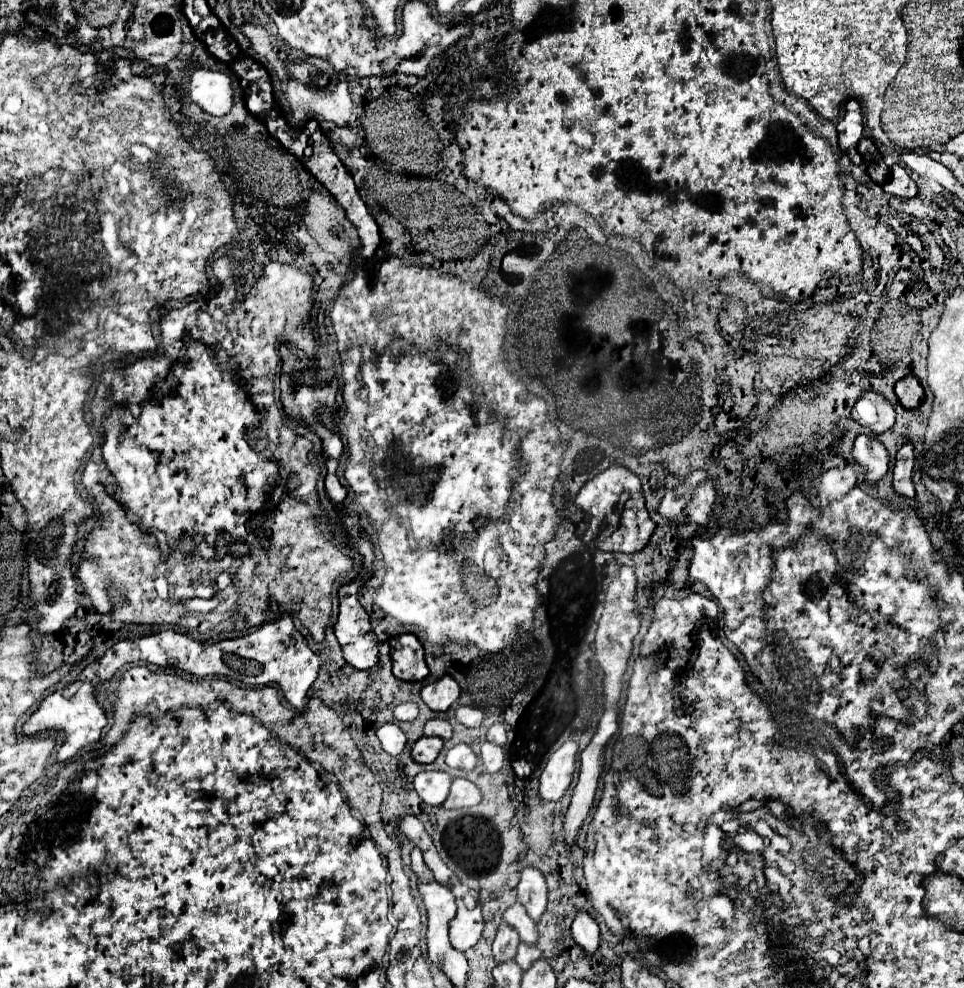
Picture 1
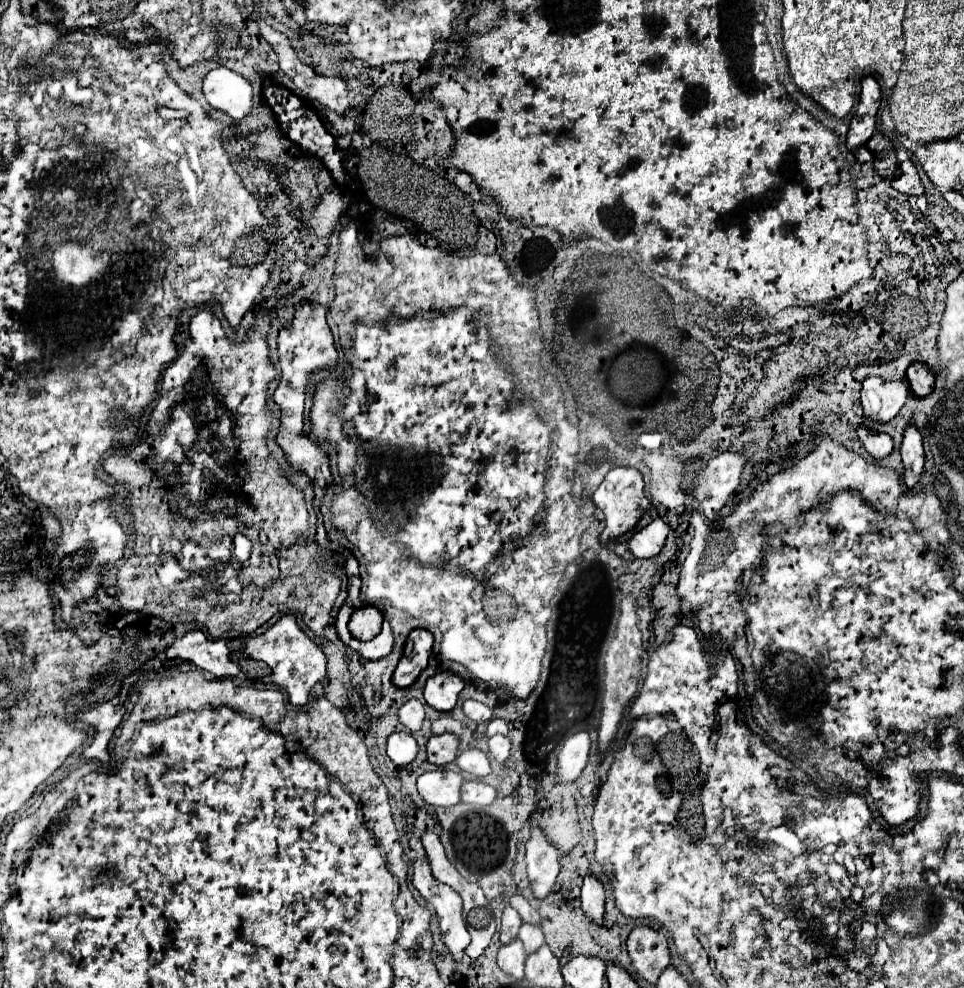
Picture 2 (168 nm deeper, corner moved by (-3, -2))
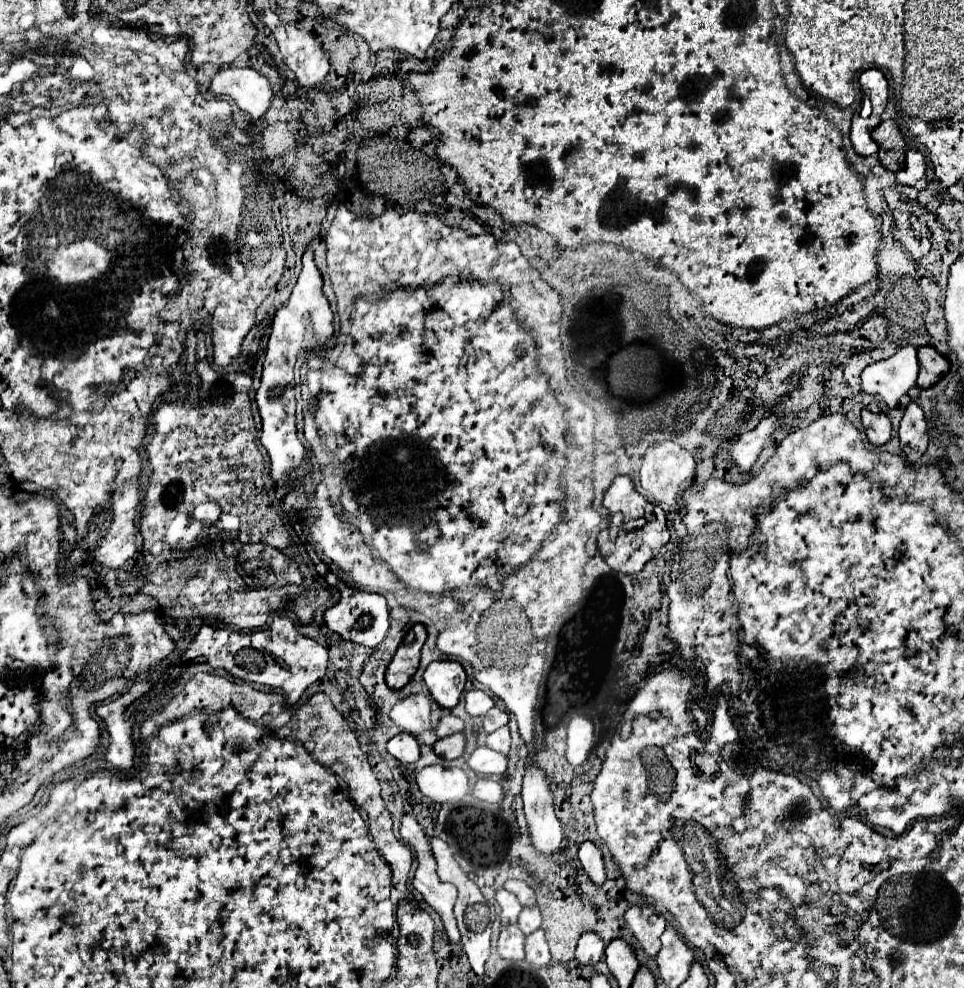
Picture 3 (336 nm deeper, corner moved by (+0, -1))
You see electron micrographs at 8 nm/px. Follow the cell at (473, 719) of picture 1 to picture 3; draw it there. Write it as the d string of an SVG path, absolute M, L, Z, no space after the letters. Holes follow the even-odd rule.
M467 691L465 693L465 709L471 717L481 717L493 707L493 699L485 691Z

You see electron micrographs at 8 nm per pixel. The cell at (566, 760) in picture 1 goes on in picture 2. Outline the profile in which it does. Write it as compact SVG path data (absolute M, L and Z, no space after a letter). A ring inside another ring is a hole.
M584 730L576 732L564 742L558 756L558 776L562 784L574 782L580 776L580 772L588 762L588 754L590 754L590 736Z

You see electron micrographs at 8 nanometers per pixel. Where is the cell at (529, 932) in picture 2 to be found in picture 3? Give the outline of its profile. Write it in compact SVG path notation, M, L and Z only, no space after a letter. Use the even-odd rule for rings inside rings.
M525 907L519 915L519 921L517 921L519 929L525 933L525 935L531 935L533 931L537 931L541 927L541 913L539 913L539 907Z

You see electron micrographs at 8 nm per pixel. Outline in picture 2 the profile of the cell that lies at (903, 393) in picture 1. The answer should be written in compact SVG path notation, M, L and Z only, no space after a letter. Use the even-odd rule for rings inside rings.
M914 362L908 370L906 370L906 378L910 382L910 390L914 396L922 398L922 396L928 396L932 390L934 390L934 380L936 380L936 374L932 372L932 368L924 362Z

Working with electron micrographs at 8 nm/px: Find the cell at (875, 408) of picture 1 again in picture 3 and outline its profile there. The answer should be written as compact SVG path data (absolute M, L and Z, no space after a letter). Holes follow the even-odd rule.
M913 345L901 347L893 357L863 369L861 391L881 397L885 405L893 409L899 405L899 399L915 385L917 371L917 349Z

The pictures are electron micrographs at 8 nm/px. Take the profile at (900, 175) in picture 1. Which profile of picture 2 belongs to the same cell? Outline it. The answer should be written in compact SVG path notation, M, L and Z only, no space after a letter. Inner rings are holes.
M904 160L900 164L900 168L902 168L902 174L892 180L892 188L896 188L898 192L904 192L904 194L910 194L910 196L924 194L924 186L920 182L916 164L912 160Z

